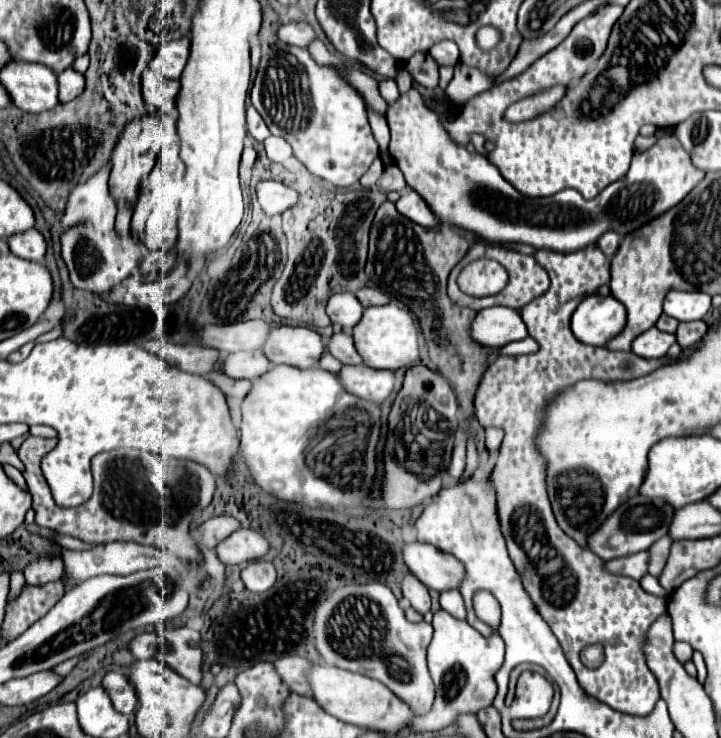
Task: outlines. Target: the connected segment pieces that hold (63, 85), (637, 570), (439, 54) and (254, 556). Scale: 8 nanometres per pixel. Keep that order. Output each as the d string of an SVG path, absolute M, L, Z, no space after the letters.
M65 69L57 75L59 79L59 101L61 103L67 103L67 101L73 101L75 97L79 97L83 93L83 87L85 87L85 75L75 71L75 69Z
M641 551L635 555L625 555L619 559L611 559L607 561L607 571L615 573L615 575L627 575L633 579L641 579L647 575L647 567L649 567L649 553Z
M441 41L431 47L429 55L437 61L437 65L457 65L459 63L459 47L453 41Z
M237 529L217 545L217 555L225 565L263 559L269 551L269 541L255 529Z

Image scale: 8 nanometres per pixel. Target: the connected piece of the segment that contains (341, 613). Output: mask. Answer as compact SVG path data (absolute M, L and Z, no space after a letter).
M383 583L337 587L315 607L313 643L323 661L381 681L403 699L415 715L427 715L435 699L435 685L425 661L431 635L433 627L429 623L407 621L397 597Z

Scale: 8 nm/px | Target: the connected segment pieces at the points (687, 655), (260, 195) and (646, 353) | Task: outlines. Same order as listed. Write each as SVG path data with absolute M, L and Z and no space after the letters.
M675 643L675 657L681 661L681 663L687 663L687 661L691 661L691 657L693 657L693 649L687 645L687 643Z
M261 181L255 187L257 201L267 215L279 215L297 201L297 193L277 181Z
M651 327L649 331L641 333L635 341L633 341L633 347L631 351L639 357L645 357L645 359L653 359L653 357L665 357L669 347L675 343L675 335L671 333L665 333L665 331L659 331L657 327Z

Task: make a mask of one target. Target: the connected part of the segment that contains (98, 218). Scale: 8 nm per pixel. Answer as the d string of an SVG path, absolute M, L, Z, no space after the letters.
M101 169L95 177L91 177L87 183L75 187L69 195L67 209L61 217L61 227L73 227L75 223L89 223L101 233L113 231L115 223L115 203L109 197L107 191L107 177L109 169Z

